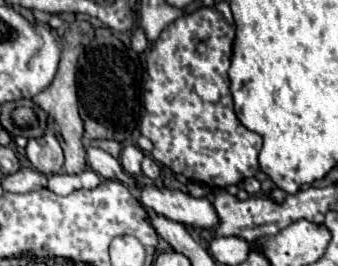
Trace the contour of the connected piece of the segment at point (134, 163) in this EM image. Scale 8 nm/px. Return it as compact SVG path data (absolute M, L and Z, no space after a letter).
M126 146L124 150L122 150L122 156L120 156L120 164L122 164L122 168L128 172L128 174L132 174L132 176L138 176L140 174L140 162L142 162L142 158L144 158L144 152L138 148L138 146Z

